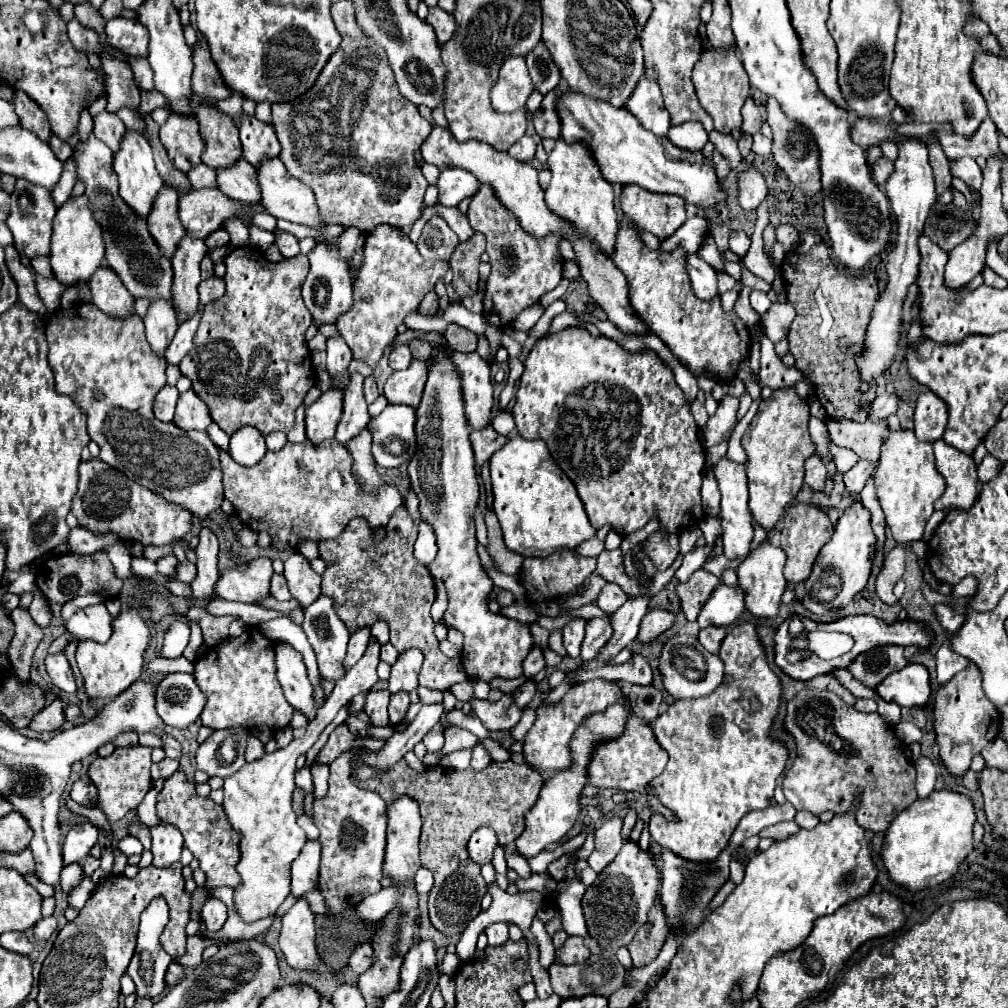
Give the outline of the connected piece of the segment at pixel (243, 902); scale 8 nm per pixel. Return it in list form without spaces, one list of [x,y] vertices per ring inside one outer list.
[[[372,638],[362,660],[350,668],[344,680],[336,682],[334,692],[326,700],[326,706],[316,712],[316,718],[306,726],[306,734],[302,738],[296,738],[286,748],[280,748],[272,754],[264,754],[262,758],[244,764],[244,768],[240,768],[236,776],[228,776],[228,780],[224,780],[224,812],[228,822],[240,836],[242,854],[240,862],[236,864],[236,872],[240,874],[242,882],[234,888],[234,910],[244,922],[256,922],[276,914],[278,906],[290,894],[290,864],[308,840],[304,830],[296,824],[296,814],[292,810],[292,794],[296,788],[296,758],[312,748],[320,732],[336,718],[338,710],[346,706],[352,696],[364,690],[372,690],[372,686],[378,682],[378,654],[380,644],[376,638]]]

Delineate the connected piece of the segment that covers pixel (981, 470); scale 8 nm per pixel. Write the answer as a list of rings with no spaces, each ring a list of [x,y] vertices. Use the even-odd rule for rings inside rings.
[[[990,454],[984,456],[984,460],[978,466],[978,476],[980,476],[980,484],[988,484],[988,480],[996,478],[996,472],[1002,470],[1002,462],[992,458]]]

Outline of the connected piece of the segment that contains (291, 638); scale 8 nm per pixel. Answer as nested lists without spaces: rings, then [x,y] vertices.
[[[284,616],[284,618],[274,618],[274,620],[268,620],[268,622],[260,624],[260,630],[272,642],[276,642],[276,638],[288,640],[304,656],[304,664],[306,664],[306,670],[308,670],[308,678],[310,678],[310,682],[314,686],[314,702],[316,702],[318,708],[324,706],[326,694],[324,694],[324,688],[322,688],[322,678],[320,678],[320,672],[318,672],[316,656],[314,656],[312,646],[308,644],[308,638],[306,638],[302,626],[296,624],[292,620],[292,616]]]

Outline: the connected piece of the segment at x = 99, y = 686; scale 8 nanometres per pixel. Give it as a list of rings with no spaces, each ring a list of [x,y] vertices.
[[[122,610],[112,624],[114,624],[114,632],[106,644],[82,640],[76,650],[76,662],[82,672],[84,692],[88,698],[112,700],[142,676],[142,664],[144,664],[142,654],[150,642],[150,632],[146,622],[140,618],[136,610]]]

